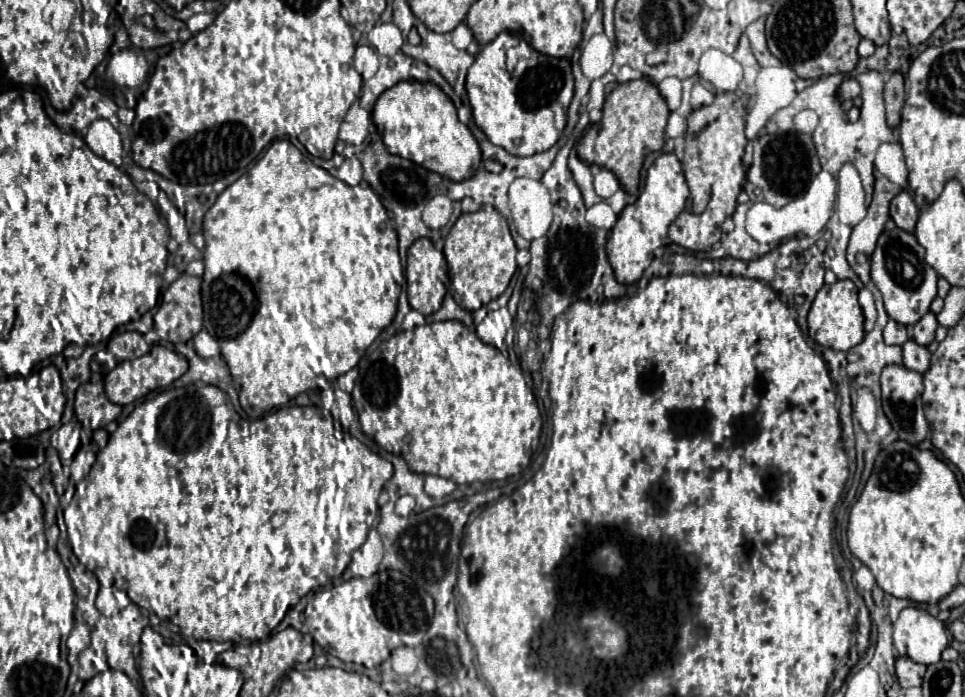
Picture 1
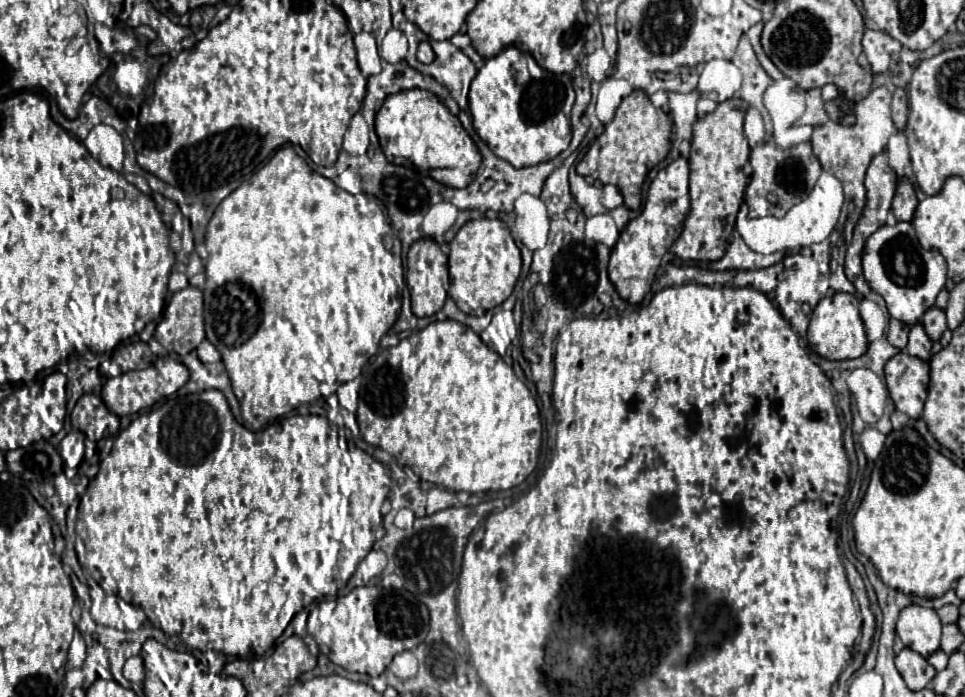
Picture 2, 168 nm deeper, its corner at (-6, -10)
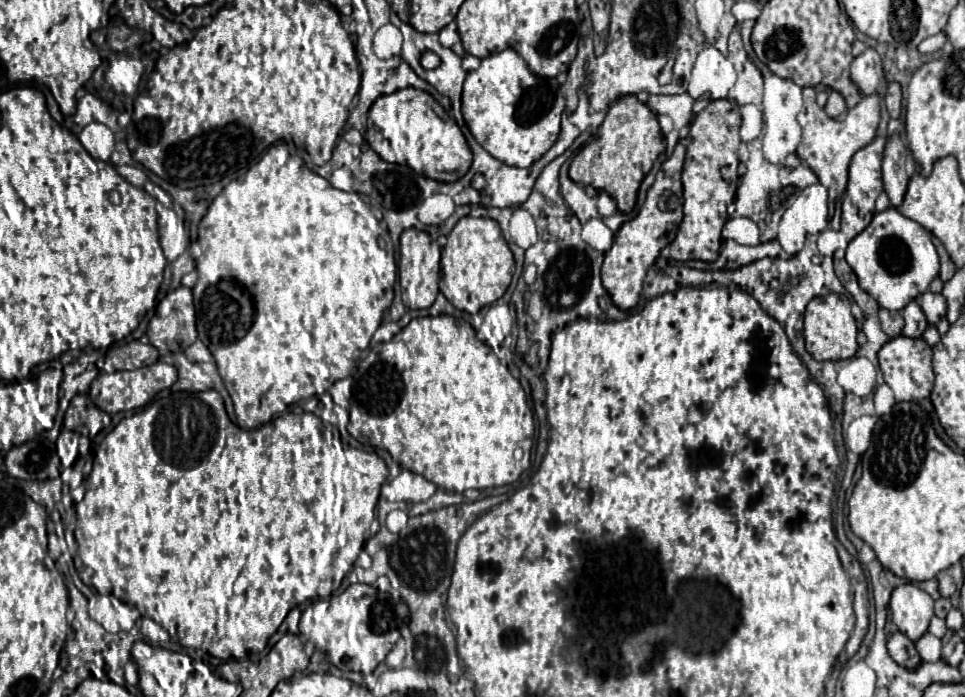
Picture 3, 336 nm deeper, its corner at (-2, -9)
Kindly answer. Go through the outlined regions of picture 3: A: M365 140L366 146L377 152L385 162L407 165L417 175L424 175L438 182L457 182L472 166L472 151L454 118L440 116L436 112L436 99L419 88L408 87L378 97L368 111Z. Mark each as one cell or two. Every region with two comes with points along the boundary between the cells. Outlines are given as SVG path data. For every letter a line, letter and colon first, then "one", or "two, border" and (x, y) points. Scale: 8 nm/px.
A: one

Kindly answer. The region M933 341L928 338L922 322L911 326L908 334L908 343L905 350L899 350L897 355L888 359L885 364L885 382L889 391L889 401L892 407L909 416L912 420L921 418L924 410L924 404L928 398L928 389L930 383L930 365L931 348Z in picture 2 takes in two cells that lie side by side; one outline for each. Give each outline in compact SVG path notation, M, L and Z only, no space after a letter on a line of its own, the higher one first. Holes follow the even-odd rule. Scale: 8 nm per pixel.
M922 322L916 323L911 326L910 333L908 334L908 343L906 345L906 352L913 357L929 361L931 356L931 348L933 341L928 338Z
M899 350L884 367L885 382L892 407L912 420L921 418L928 398L930 383L929 361Z

